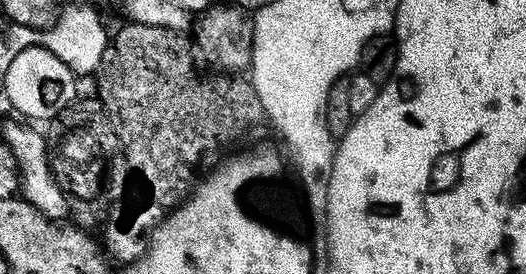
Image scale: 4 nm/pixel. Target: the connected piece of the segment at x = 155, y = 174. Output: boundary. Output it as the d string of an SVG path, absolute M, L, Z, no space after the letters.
M131 22L125 25L125 28L118 29L109 39L94 73L96 92L100 95L101 102L112 111L112 124L105 106L98 99L81 97L63 108L56 118L47 121L44 128L49 151L57 151L63 143L61 140L66 130L78 126L90 130L95 145L106 153L106 198L102 198L100 204L68 207L71 223L85 230L99 229L111 216L112 209L117 207L116 196L128 184L128 164L132 167L133 174L140 179L141 186L148 191L145 192L147 199L165 210L171 210L188 199L189 192L197 183L198 173L201 171L200 163L207 156L212 156L219 148L234 143L255 124L265 123L266 120L264 107L251 79L240 74L213 74L214 76L208 78L199 76L201 73L195 64L191 35L175 32L166 26L146 26Z

